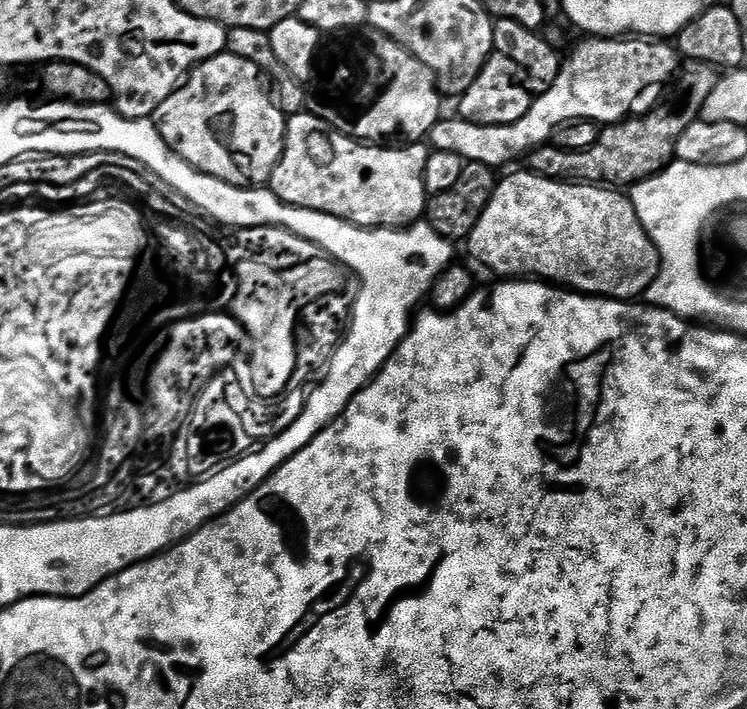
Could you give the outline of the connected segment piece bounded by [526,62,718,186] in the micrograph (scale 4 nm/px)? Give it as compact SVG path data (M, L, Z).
M685 63L675 81L680 97L673 104L664 104L645 116L632 114L618 124L601 127L600 137L582 150L566 150L555 146L536 148L526 157L527 167L539 176L574 184L631 186L649 180L673 163L676 143L678 138L682 138L682 130L686 130L686 126L699 117L702 102L706 102L710 90L714 90L717 79L717 69L711 64Z

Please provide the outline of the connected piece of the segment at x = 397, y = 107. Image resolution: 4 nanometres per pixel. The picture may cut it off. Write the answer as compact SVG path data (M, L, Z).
M364 27L364 40L372 40L376 44L376 52L384 56L384 64L396 72L396 84L388 88L388 96L356 124L356 140L373 146L400 146L405 142L420 142L427 137L429 130L442 118L440 100L442 93L425 64L418 62L398 42L384 36L378 30Z

